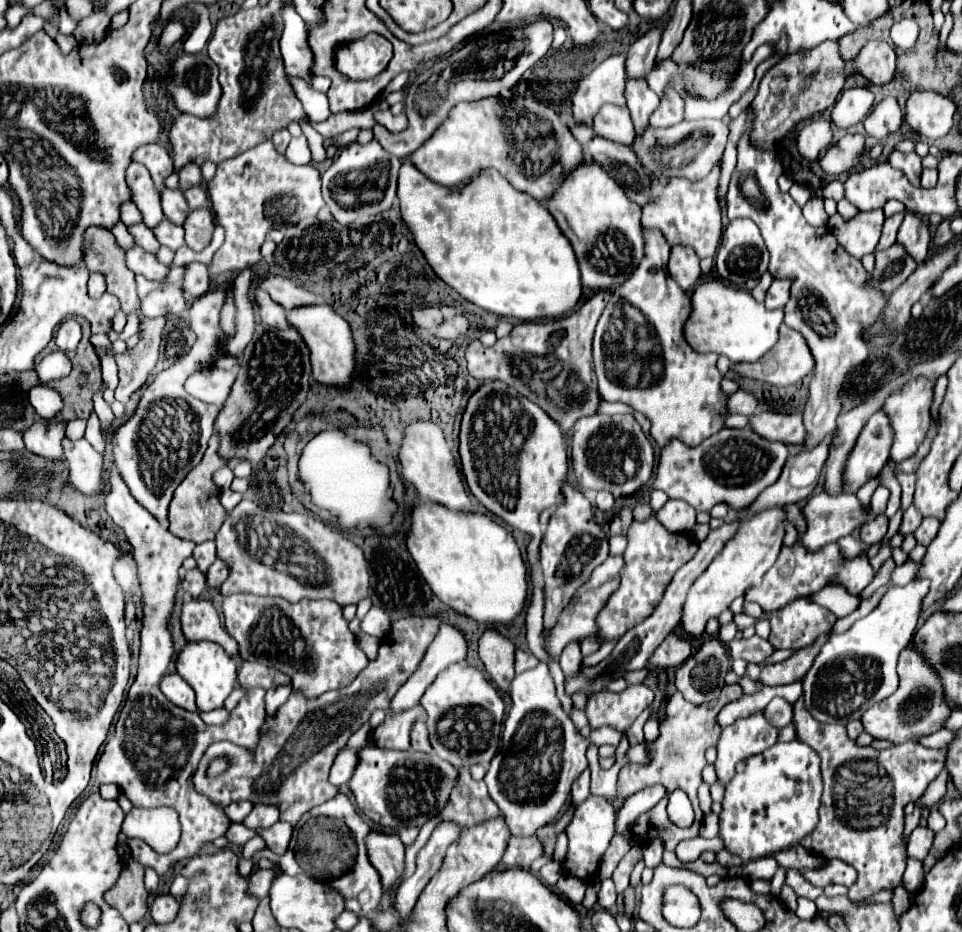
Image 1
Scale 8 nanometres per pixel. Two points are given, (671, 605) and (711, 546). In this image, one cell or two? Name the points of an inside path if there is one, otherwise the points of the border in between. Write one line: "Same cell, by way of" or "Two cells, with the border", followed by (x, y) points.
Same cell, by way of (692, 574)

